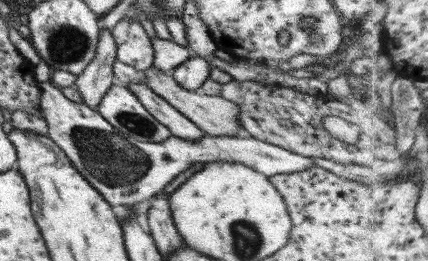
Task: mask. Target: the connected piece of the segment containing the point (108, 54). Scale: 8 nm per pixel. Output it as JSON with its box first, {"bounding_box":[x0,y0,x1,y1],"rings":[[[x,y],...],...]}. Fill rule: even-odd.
{"bounding_box":[73,24,115,110],"rings":[[[100,24],[94,58],[86,64],[86,68],[80,74],[76,75],[73,84],[87,108],[95,110],[102,95],[110,85],[115,83],[112,72],[115,46],[110,30],[103,28]]]}

